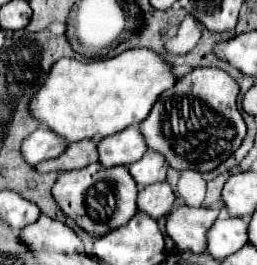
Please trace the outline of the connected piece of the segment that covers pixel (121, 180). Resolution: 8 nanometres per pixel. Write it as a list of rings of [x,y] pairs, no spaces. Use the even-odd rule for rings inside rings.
[[[99,161],[83,169],[63,171],[53,187],[55,201],[67,217],[71,217],[79,227],[91,235],[105,235],[115,227],[125,225],[137,213],[137,183],[129,173],[129,167],[105,167]]]

